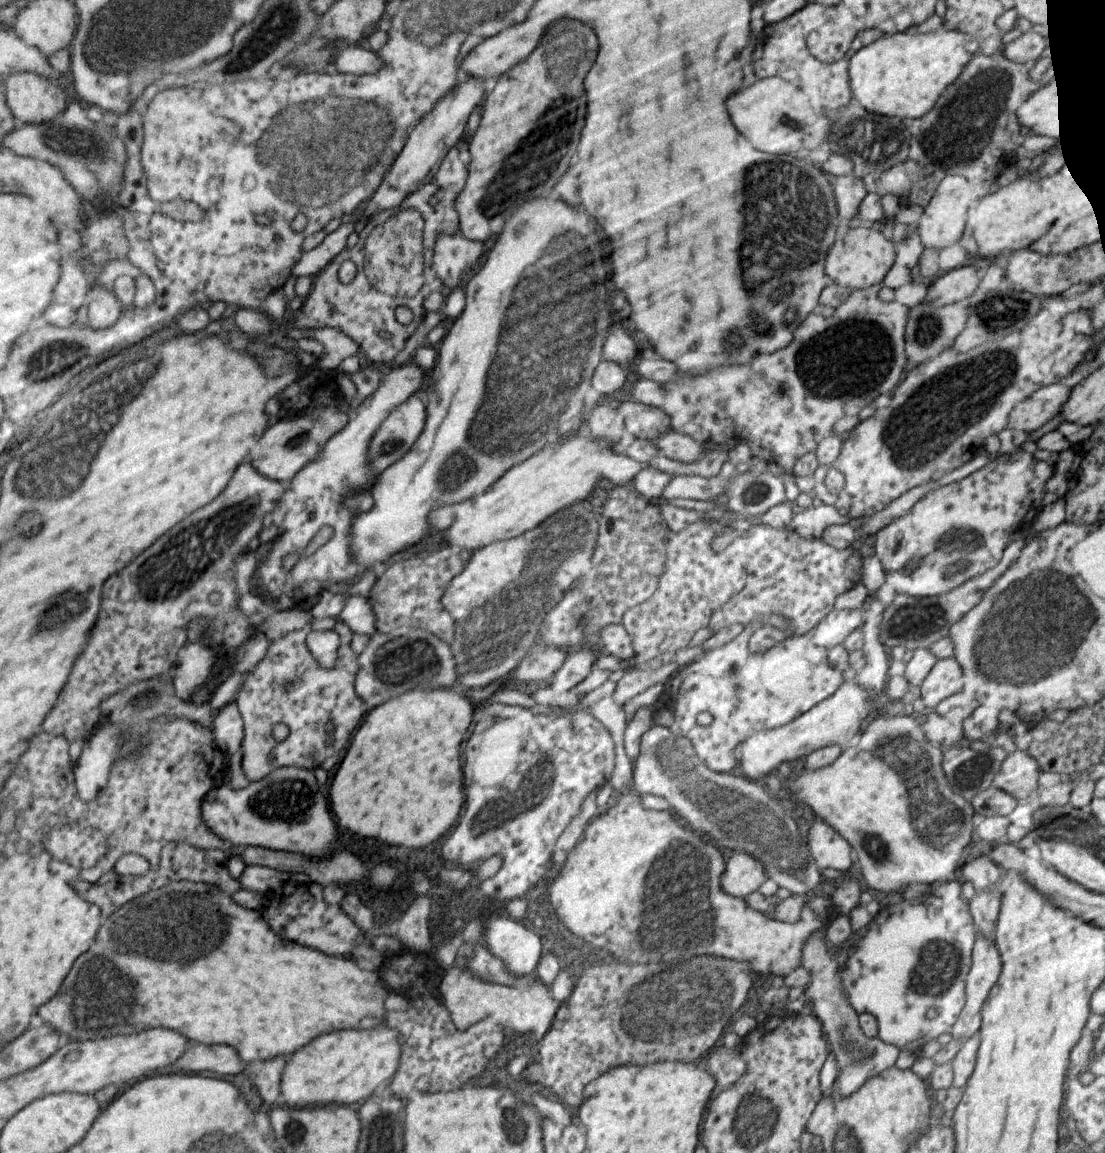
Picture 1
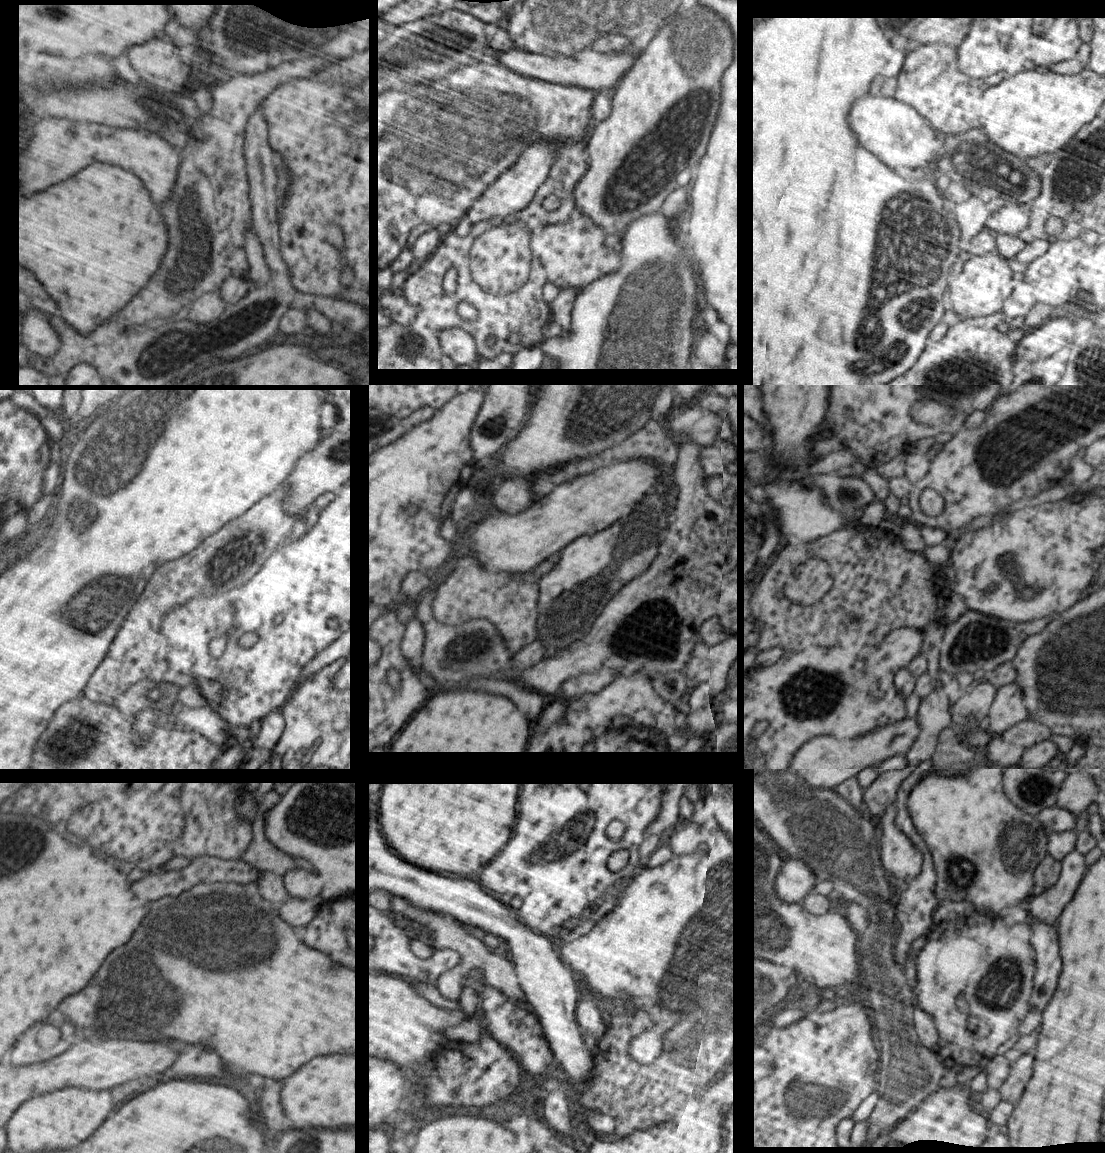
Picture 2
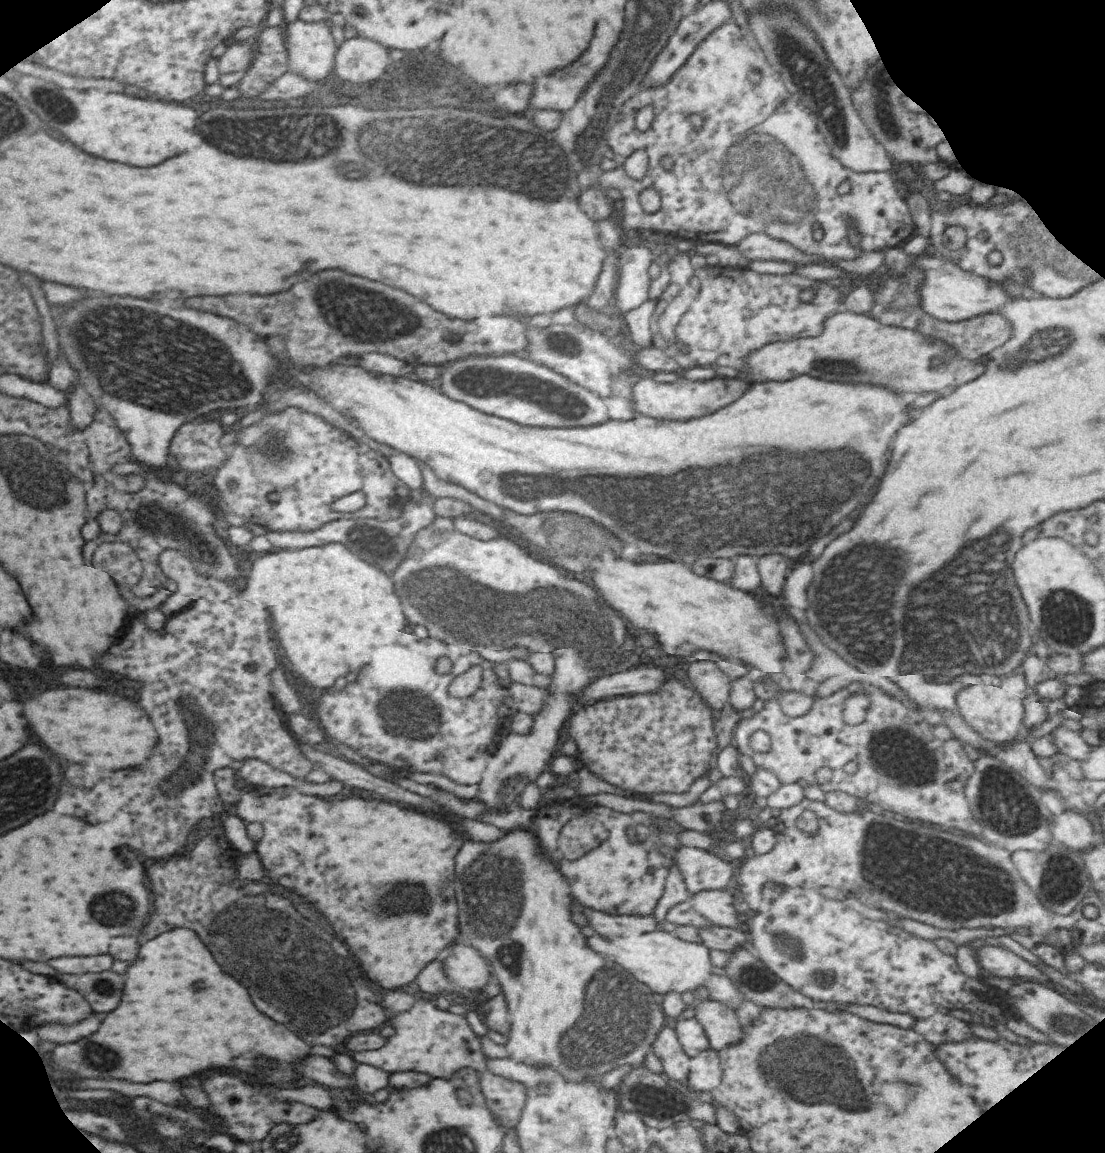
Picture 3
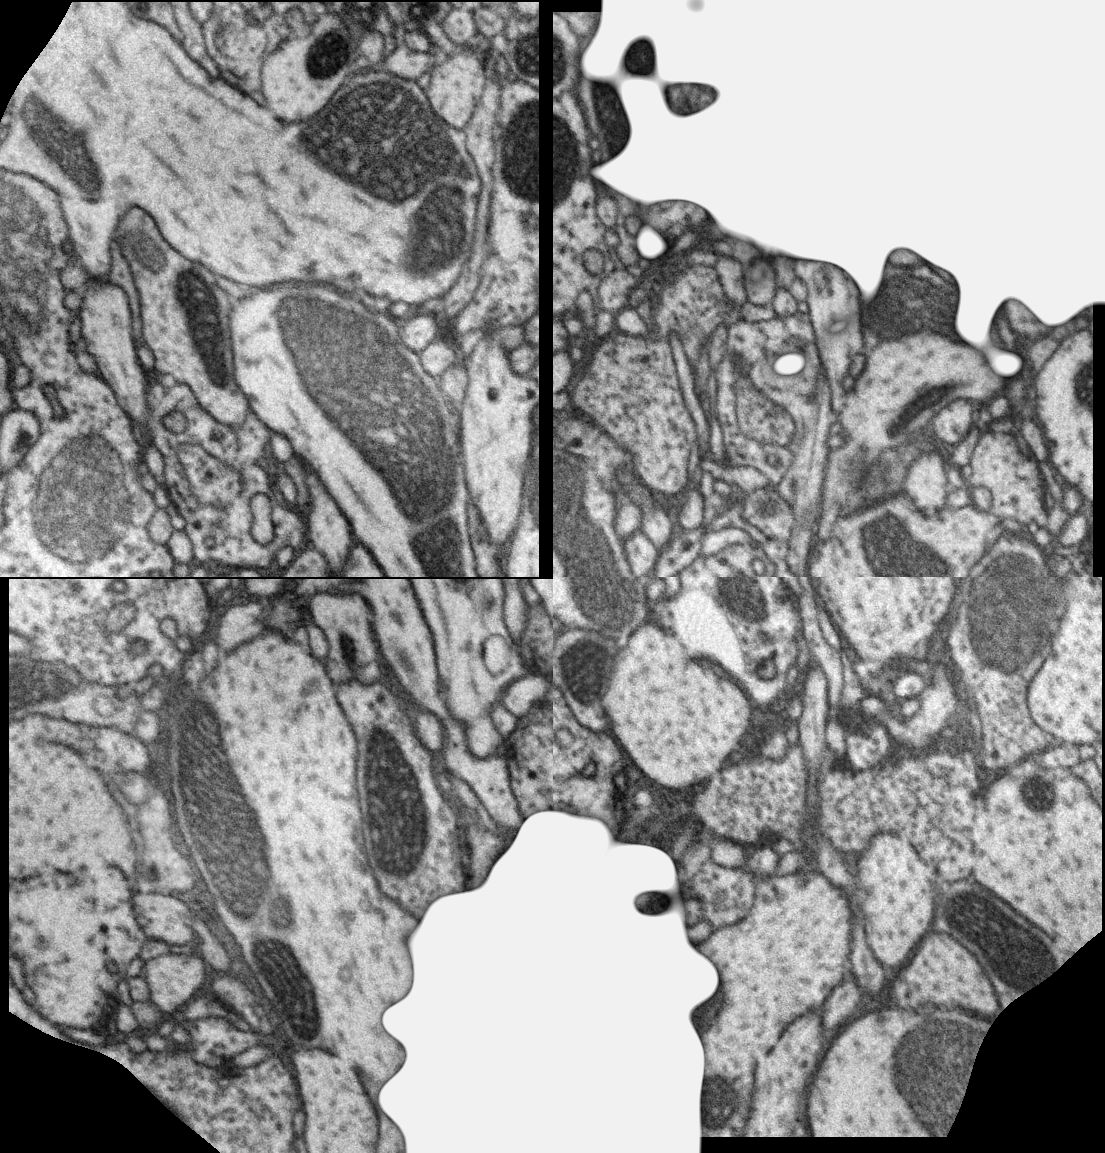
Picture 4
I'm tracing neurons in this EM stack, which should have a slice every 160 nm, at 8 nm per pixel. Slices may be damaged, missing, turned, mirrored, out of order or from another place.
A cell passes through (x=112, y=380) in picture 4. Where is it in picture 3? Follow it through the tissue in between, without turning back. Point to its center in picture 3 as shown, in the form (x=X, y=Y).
(x=947, y=292)

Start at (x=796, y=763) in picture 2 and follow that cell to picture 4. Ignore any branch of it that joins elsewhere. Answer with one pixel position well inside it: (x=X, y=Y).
(x=834, y=302)

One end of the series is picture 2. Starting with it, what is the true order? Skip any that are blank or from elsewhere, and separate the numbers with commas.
2, 1, 4, 3

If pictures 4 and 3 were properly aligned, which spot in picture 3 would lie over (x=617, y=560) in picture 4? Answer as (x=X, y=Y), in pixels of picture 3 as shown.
(x=489, y=644)

